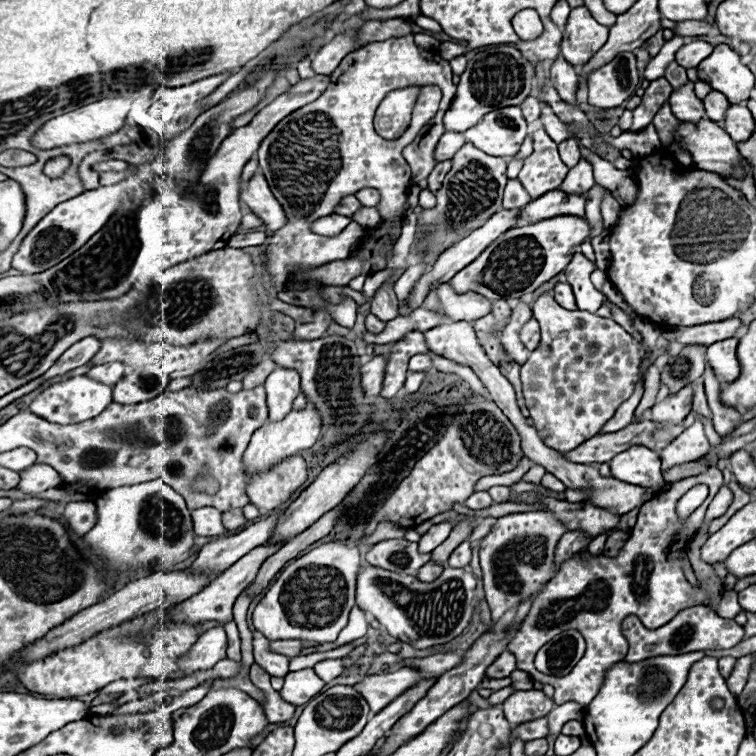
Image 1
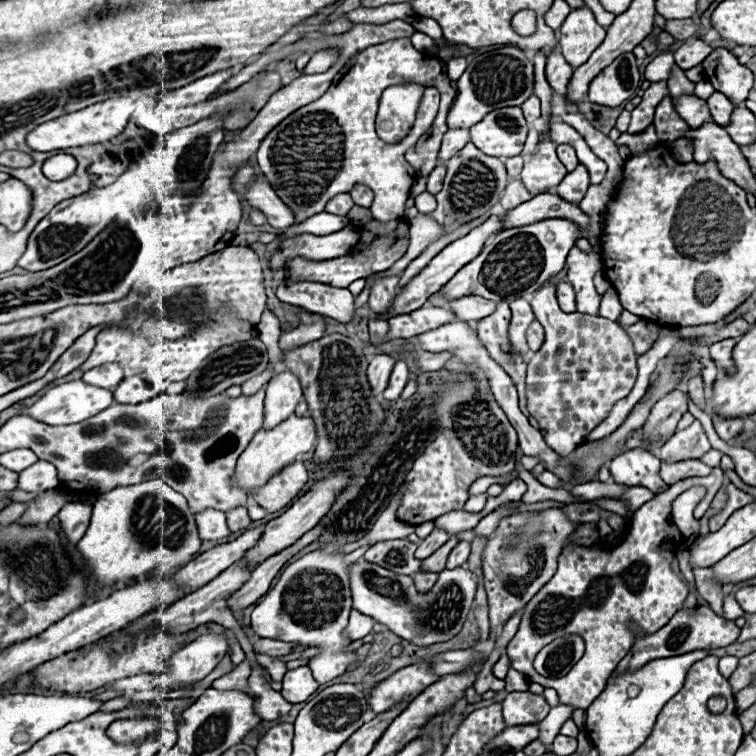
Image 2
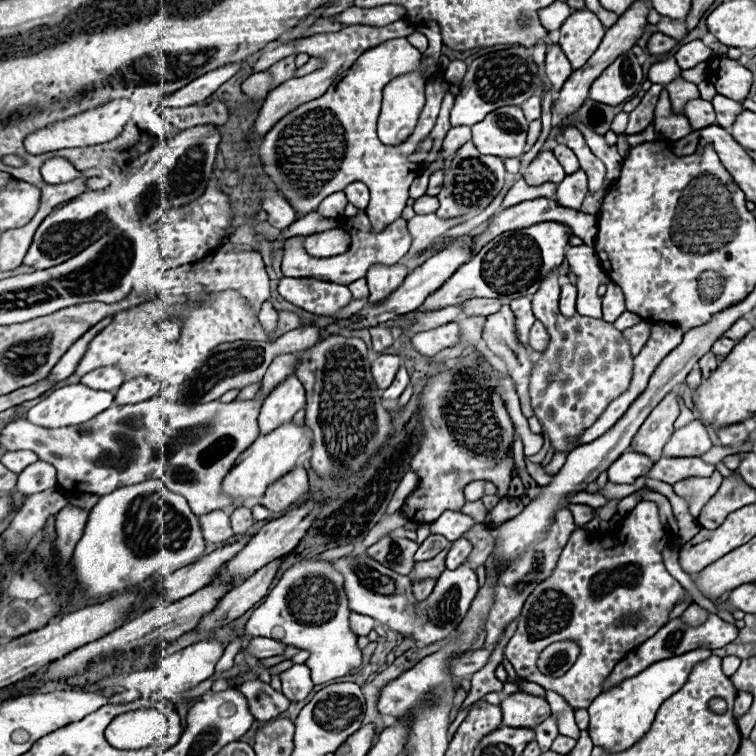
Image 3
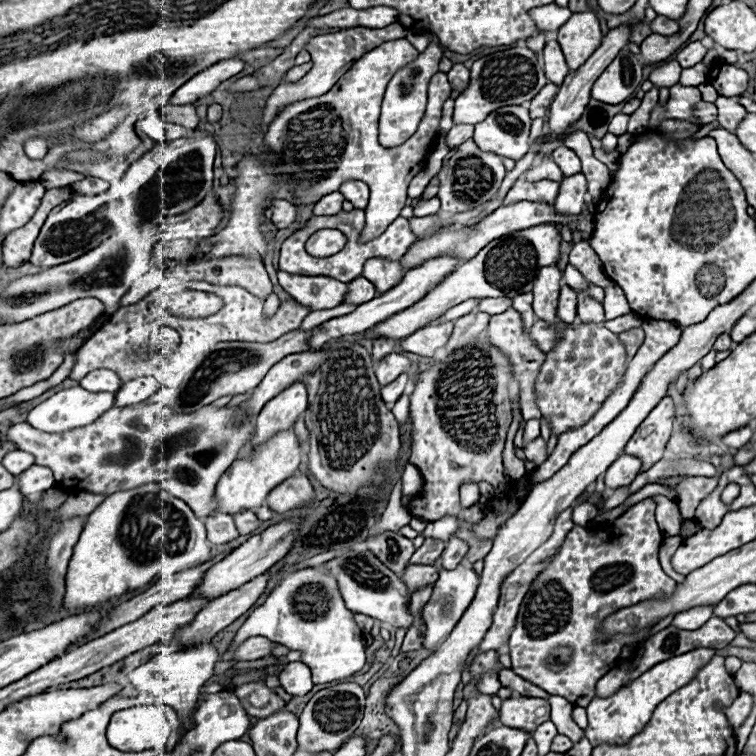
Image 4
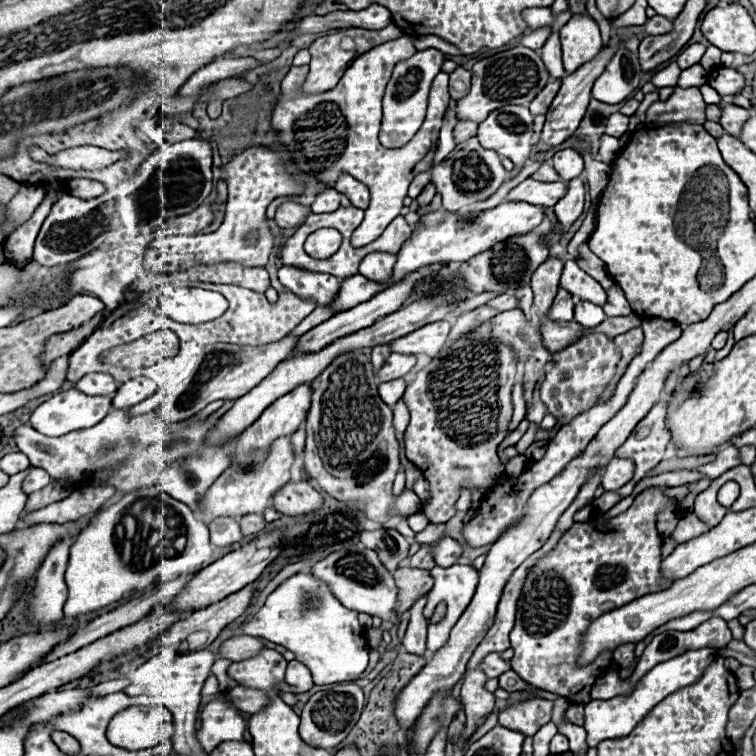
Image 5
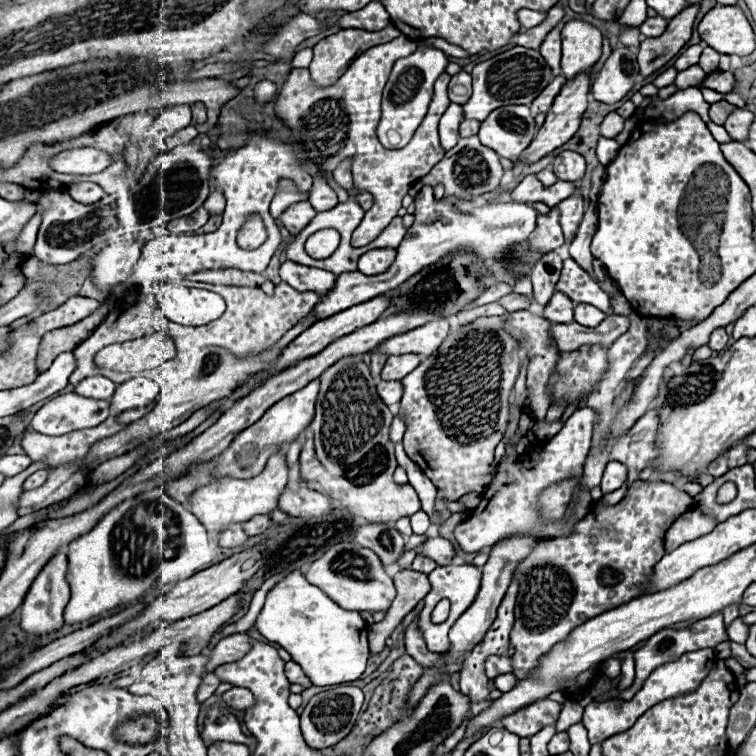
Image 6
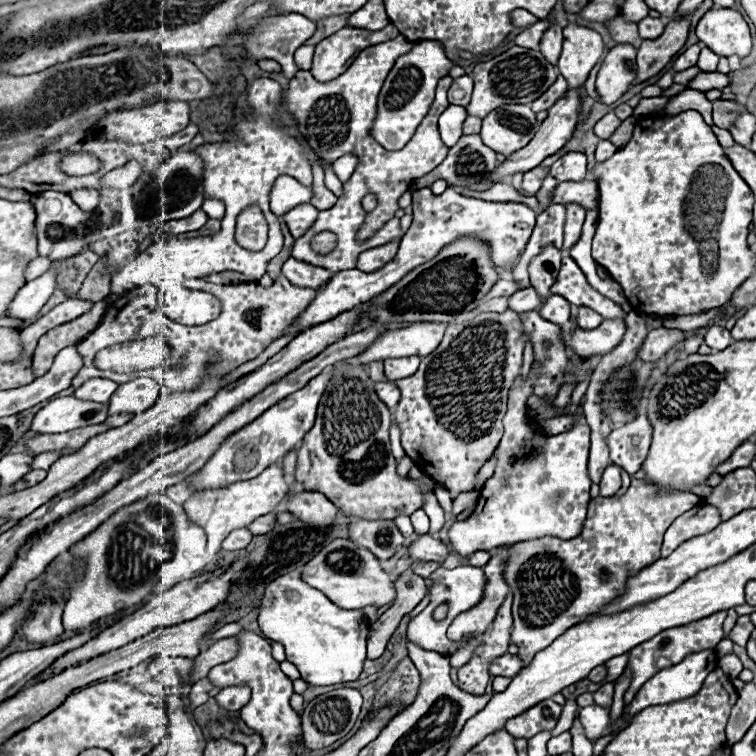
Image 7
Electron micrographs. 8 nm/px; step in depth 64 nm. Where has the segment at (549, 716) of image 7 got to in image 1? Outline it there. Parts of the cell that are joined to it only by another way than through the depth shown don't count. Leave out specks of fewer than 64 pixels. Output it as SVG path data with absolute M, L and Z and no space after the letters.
M518 690L504 704L504 716L512 726L546 716L554 702L542 690Z

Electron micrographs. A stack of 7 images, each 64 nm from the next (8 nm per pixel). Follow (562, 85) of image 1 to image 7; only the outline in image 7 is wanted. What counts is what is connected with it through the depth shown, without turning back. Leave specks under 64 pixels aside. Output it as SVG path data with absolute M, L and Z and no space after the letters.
M554 24L550 26L540 42L540 52L544 54L544 58L556 66L558 58L560 58L560 48L562 48L562 26Z

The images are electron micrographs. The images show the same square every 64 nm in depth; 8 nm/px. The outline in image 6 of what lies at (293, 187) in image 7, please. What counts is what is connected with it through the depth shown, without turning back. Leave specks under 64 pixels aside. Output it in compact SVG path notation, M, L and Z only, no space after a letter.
M282 180L280 186L282 186L280 192L274 196L274 200L272 200L272 204L270 204L270 214L272 214L274 218L278 218L278 214L282 212L282 208L286 210L286 206L290 206L292 202L308 200L308 194L306 194L306 192L298 192L292 182Z

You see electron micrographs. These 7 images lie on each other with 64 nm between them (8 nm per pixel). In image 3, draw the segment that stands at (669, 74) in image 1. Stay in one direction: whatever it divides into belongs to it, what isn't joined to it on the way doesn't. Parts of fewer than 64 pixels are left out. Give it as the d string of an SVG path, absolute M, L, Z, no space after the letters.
M682 76L674 78L670 84L666 84L666 90L670 92L670 102L676 114L682 114L682 106L690 98L698 98L698 88L692 82L686 82Z

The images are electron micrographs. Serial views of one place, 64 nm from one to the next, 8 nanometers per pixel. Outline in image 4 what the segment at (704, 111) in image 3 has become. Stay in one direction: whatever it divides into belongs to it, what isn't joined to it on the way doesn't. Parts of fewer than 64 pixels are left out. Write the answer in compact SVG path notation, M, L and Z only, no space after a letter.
M698 102L694 106L694 116L698 118L698 124L704 126L704 124L710 124L716 120L716 106L712 102Z

